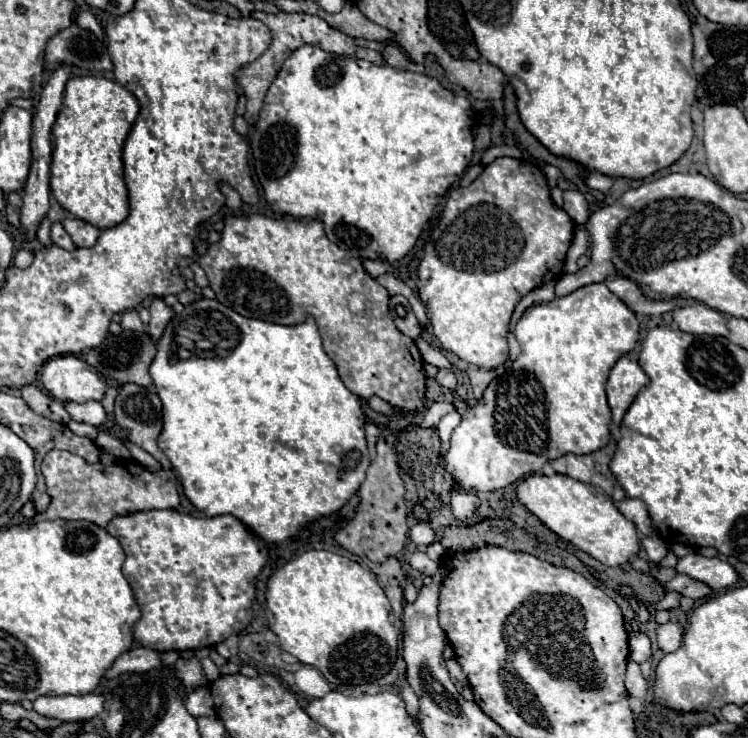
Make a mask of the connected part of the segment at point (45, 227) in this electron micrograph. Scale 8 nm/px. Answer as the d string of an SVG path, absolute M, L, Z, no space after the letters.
M44 218L44 222L40 224L40 230L38 230L38 242L40 242L44 248L52 246L52 240L50 240L50 226L52 226L52 222L48 222L48 218Z

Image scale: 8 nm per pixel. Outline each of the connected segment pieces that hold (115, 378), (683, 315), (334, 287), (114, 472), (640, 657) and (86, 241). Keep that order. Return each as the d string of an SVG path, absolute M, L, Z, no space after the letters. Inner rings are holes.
M124 330L122 334L114 336L110 334L100 346L88 350L86 362L106 380L108 386L122 386L122 384L138 384L138 386L148 386L152 384L152 378L148 374L148 368L156 356L156 342L150 338L148 332L132 332Z
M700 302L678 308L674 312L674 322L680 326L680 330L690 334L714 334L714 336L730 334L726 328L726 316Z
M230 214L224 220L222 238L212 244L198 262L210 280L216 300L232 306L232 310L246 318L264 318L266 322L292 326L302 322L304 314L312 314L324 338L326 354L336 364L342 382L356 396L380 396L406 412L426 404L424 360L416 342L404 336L388 316L388 290L364 270L358 256L338 248L326 238L320 220L276 220L262 214Z
M52 450L42 462L42 474L46 478L52 504L44 514L36 514L32 520L88 520L106 528L108 522L116 516L178 508L180 504L176 476L172 474L172 470L152 474L138 462L132 462L132 468L124 468L122 464L86 464L82 458L66 450Z
M632 630L632 634L630 634L630 658L634 662L642 664L650 656L652 656L652 640L648 638L648 634L644 634L640 630Z
M66 218L62 224L64 224L66 232L72 236L74 244L78 248L82 248L82 246L86 246L86 248L94 246L96 240L98 240L98 236L100 236L100 228L88 224L88 222L80 220L80 218Z

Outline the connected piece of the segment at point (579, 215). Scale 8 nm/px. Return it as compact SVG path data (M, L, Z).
M564 190L562 208L578 224L584 224L588 220L588 204L586 204L586 198L582 196L582 192L578 192L578 190Z

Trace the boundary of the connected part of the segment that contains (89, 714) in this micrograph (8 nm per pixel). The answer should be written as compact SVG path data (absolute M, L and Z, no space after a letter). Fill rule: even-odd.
M84 694L84 696L40 696L36 698L34 710L44 718L56 718L62 722L90 720L104 710L104 696Z

